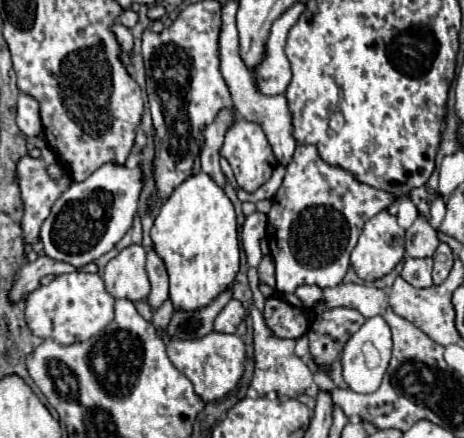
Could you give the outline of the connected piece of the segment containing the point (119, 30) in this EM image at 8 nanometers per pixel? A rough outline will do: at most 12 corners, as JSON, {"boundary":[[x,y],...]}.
{"boundary":[[115,24],[115,36],[121,46],[123,64],[129,62],[127,54],[133,48],[129,28]]}

